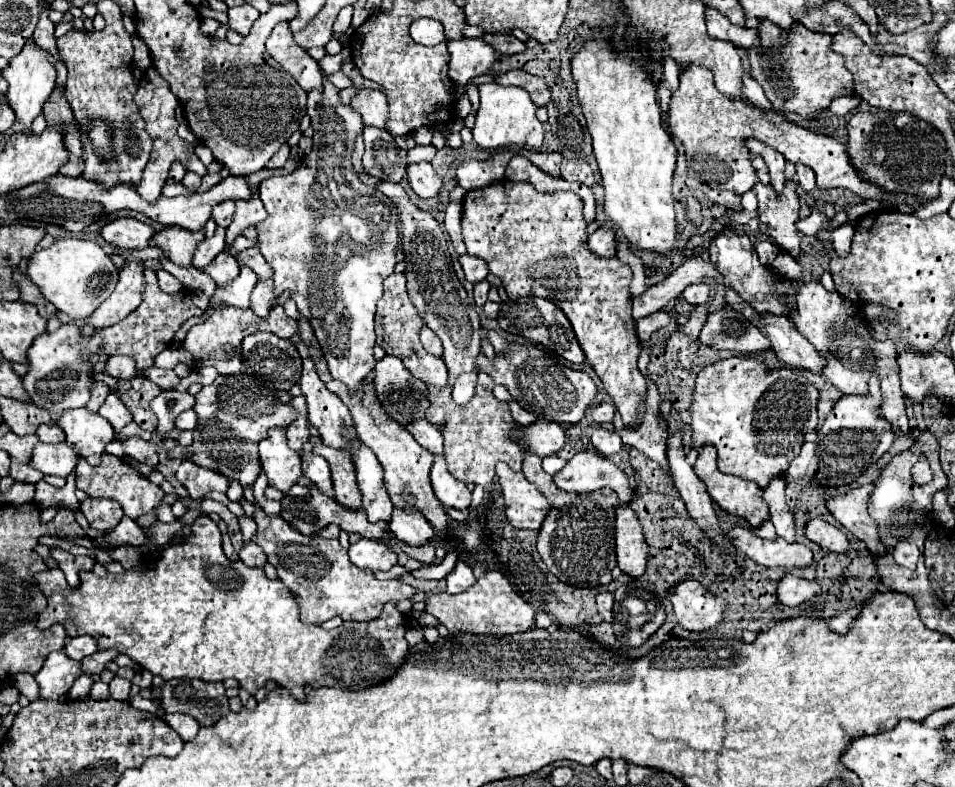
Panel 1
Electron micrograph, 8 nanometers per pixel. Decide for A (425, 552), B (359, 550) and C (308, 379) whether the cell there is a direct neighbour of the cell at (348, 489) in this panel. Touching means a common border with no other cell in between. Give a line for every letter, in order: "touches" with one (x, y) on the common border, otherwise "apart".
A: apart
B: apart
C: touches (329, 446)

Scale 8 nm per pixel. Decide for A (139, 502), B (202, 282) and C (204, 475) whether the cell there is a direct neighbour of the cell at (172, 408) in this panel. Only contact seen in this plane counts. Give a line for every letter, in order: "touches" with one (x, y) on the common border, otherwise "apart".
A: apart
B: apart
C: apart

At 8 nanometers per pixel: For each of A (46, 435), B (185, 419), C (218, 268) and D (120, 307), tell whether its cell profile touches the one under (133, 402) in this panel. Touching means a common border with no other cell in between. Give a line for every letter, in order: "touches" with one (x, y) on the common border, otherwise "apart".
A: apart
B: apart
C: apart
D: apart

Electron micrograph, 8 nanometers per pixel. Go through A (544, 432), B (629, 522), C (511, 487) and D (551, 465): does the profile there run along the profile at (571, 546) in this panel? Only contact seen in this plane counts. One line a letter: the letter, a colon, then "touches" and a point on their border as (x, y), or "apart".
A: touches (535, 453)
B: touches (614, 534)
C: touches (542, 494)
D: touches (544, 469)

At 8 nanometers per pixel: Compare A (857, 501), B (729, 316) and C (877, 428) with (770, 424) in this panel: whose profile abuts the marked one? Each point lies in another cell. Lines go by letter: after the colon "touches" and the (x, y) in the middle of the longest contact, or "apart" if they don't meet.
A: apart
B: touches (747, 354)
C: touches (792, 459)

